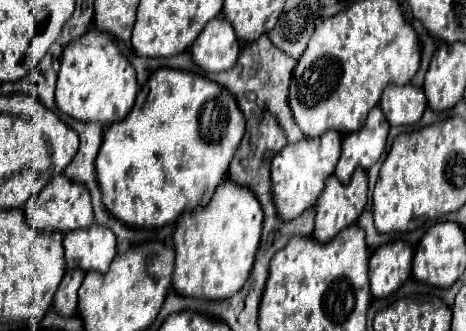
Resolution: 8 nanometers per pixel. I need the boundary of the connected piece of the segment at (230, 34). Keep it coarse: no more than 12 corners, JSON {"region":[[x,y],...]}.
{"region":[[224,16],[190,46],[206,72],[236,64],[240,42]]}

